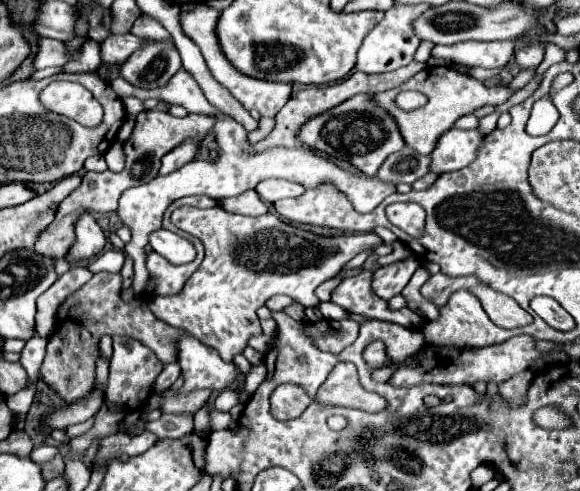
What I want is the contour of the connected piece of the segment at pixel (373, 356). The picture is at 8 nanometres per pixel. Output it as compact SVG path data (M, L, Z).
M372 342L366 350L364 350L364 360L374 366L374 368L382 368L386 366L386 348L382 342Z

